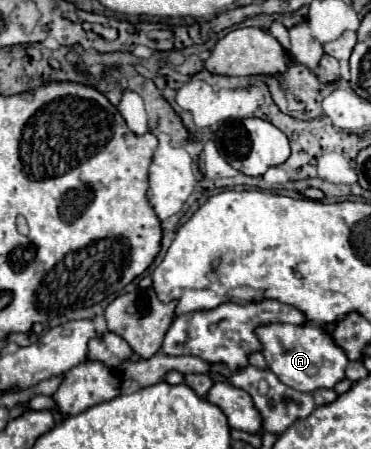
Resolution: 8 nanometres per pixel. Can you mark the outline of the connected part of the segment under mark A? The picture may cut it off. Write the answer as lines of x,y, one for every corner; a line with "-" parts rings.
265,325
257,329
257,337
263,345
263,355
267,359
269,369
289,387
305,393
313,393
317,389
333,389
341,379
345,379
347,357
341,347
333,343
333,337
327,335
321,327
315,325

